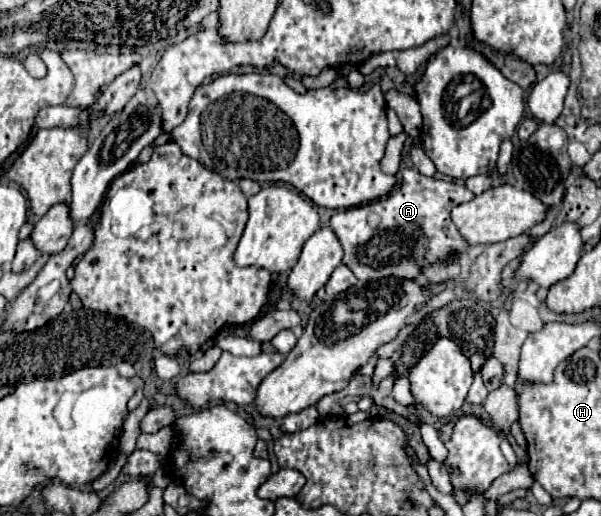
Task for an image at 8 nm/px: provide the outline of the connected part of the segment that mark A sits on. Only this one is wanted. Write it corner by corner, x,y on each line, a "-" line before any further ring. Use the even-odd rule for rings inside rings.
406,168
402,182
398,182
388,196
336,212
330,218
330,228
344,248
342,264
362,282
380,280
384,276
416,278
422,266
470,248
456,230
450,210
472,198
474,194
464,184
428,178
414,168
-
370,216
378,216
378,226
370,226

